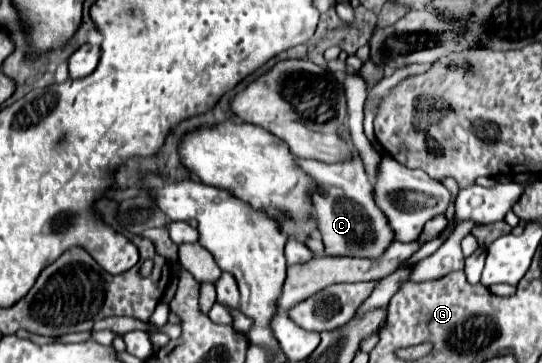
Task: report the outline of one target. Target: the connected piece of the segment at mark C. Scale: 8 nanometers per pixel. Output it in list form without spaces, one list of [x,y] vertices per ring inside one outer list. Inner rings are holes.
[[[357,152],[353,158],[339,164],[323,164],[317,160],[297,160],[299,166],[325,190],[325,196],[315,194],[315,216],[319,232],[329,256],[357,256],[357,258],[379,258],[395,240],[395,232],[387,216],[377,208],[373,198],[373,184],[363,170],[363,162]]]

